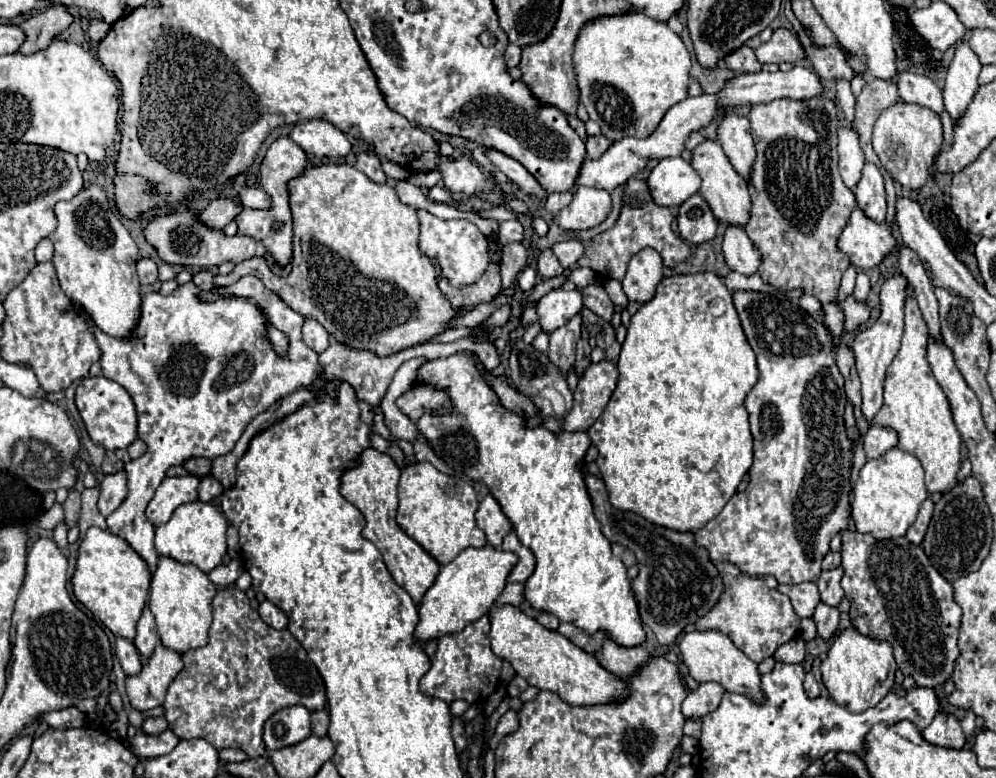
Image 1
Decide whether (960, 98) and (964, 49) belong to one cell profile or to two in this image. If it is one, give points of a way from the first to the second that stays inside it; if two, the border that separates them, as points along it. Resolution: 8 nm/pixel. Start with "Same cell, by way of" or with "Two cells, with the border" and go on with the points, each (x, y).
Same cell, by way of (956, 74)

